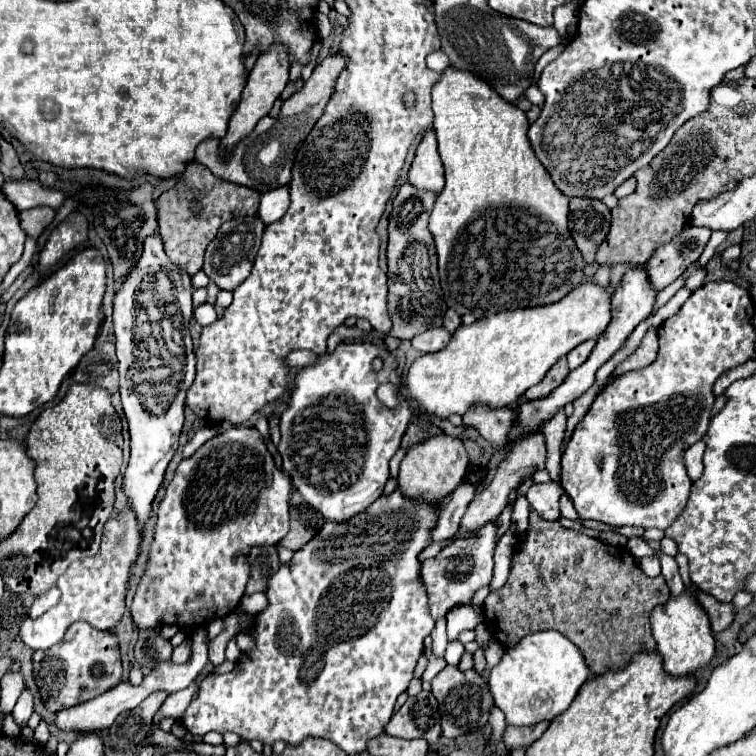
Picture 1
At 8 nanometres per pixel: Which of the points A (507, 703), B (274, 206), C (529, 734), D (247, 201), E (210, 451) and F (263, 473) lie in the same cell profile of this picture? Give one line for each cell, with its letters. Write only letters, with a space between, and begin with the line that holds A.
A
B
C
D
E F

